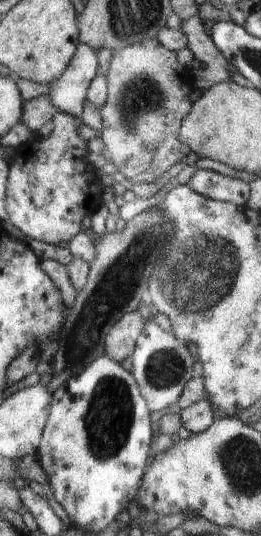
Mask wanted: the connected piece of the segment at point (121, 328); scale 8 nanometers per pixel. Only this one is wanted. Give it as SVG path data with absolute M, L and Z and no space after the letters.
M137 311L125 313L106 334L107 356L118 363L132 356L145 326L143 318L137 314Z

